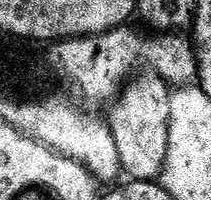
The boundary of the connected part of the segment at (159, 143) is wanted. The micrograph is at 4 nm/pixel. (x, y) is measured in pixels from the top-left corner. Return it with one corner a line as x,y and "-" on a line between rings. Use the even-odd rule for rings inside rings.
138,75
122,87
112,105
113,114
107,118
109,129
115,138
115,150
119,150
121,171
129,180
156,181
167,158
167,134
171,126
171,88
160,76
148,75

